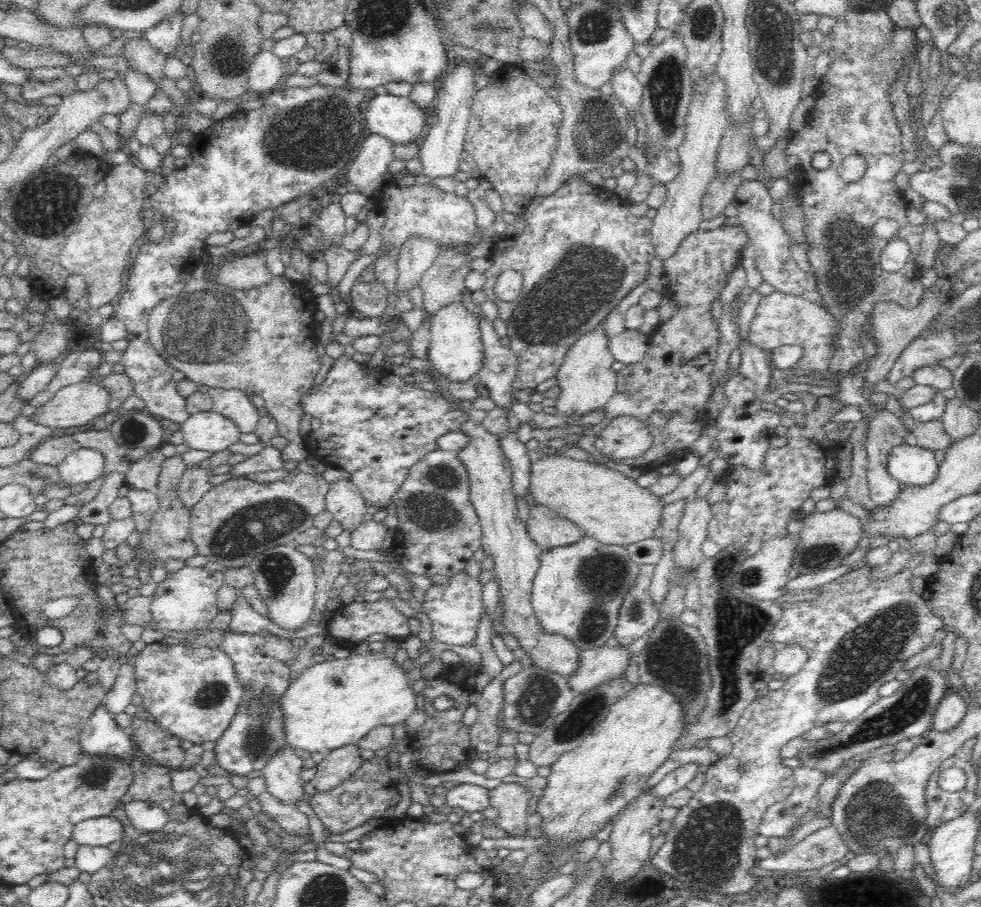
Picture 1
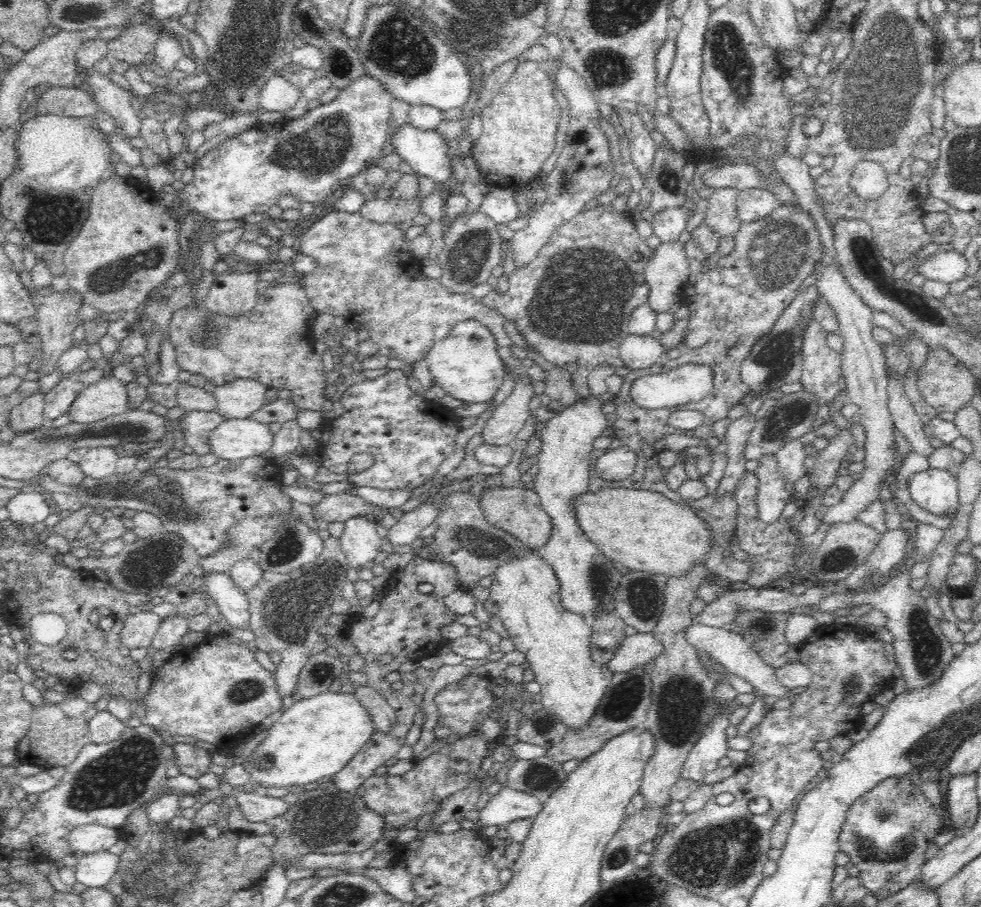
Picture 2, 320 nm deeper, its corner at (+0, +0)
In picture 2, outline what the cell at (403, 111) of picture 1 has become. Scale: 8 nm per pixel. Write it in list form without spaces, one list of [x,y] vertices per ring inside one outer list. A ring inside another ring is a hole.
[[[406,123],[399,127],[395,135],[390,136],[390,142],[395,148],[395,153],[401,157],[404,169],[409,170],[417,177],[424,176],[432,179],[437,189],[452,179],[454,172],[450,158],[448,158],[450,154],[447,145],[436,131],[420,131],[420,129],[412,127],[410,123]]]

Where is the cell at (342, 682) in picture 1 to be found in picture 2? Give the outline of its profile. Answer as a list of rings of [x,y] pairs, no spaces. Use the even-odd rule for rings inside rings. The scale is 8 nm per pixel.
[[[318,694],[310,700],[302,700],[294,704],[282,714],[280,720],[272,725],[262,742],[246,758],[242,766],[249,774],[250,782],[258,783],[262,791],[269,788],[287,789],[304,787],[312,782],[319,782],[323,778],[331,779],[342,770],[355,754],[375,734],[371,717],[359,704],[359,700],[352,694]]]

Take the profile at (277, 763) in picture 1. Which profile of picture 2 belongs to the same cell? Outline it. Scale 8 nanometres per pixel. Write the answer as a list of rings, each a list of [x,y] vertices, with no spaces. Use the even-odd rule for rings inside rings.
[[[331,536],[324,540],[322,552],[316,560],[290,572],[263,571],[260,580],[247,590],[248,628],[256,637],[253,647],[267,654],[276,652],[282,657],[278,670],[274,672],[280,695],[286,697],[293,693],[299,674],[310,657],[325,653],[329,640],[319,631],[330,624],[328,620],[334,614],[330,607],[336,599],[343,597],[349,569],[341,542]]]

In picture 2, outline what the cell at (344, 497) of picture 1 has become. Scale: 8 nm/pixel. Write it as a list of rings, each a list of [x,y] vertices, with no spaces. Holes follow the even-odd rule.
[[[354,517],[346,520],[344,524],[345,529],[339,541],[349,566],[357,572],[372,568],[378,554],[382,552],[383,540],[377,533],[377,522],[366,517]]]

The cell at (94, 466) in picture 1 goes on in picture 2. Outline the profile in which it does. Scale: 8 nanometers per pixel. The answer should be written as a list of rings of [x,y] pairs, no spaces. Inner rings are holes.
[[[92,448],[84,456],[79,467],[86,477],[100,480],[117,473],[121,453],[112,448]]]

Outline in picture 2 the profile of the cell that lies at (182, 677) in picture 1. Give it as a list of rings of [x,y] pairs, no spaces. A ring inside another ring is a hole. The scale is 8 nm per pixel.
[[[216,636],[208,644],[202,642],[199,645],[186,647],[181,652],[174,653],[166,663],[156,670],[156,673],[156,680],[152,682],[154,684],[151,684],[142,701],[146,709],[146,717],[143,718],[143,724],[154,728],[156,731],[165,732],[168,736],[192,736],[192,738],[198,738],[198,740],[208,742],[208,744],[222,744],[222,742],[226,742],[226,738],[234,738],[234,736],[238,736],[242,732],[248,732],[248,730],[260,726],[268,716],[272,716],[276,712],[280,712],[281,716],[284,714],[282,713],[282,700],[285,697],[284,695],[280,695],[280,691],[278,691],[278,679],[276,679],[276,675],[274,675],[274,672],[269,672],[261,666],[257,660],[257,656],[255,656],[253,645],[243,644],[242,641],[231,642],[228,637]]]

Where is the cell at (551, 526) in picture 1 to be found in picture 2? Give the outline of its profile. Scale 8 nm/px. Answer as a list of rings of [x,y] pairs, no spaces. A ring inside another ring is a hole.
[[[490,486],[483,489],[478,505],[488,525],[515,536],[529,548],[543,547],[551,535],[550,517],[542,508],[534,489],[529,490],[525,486],[514,488]]]

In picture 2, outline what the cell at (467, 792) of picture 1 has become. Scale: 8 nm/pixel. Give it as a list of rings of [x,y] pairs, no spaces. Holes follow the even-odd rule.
[[[502,787],[502,790],[480,811],[474,829],[480,831],[489,826],[498,826],[500,829],[514,821],[533,820],[543,807],[544,803],[536,796]]]

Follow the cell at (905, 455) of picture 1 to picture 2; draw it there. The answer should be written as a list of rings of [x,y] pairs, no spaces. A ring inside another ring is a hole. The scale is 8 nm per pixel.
[[[942,469],[915,474],[908,488],[911,499],[930,514],[952,516],[960,508],[958,479]]]

